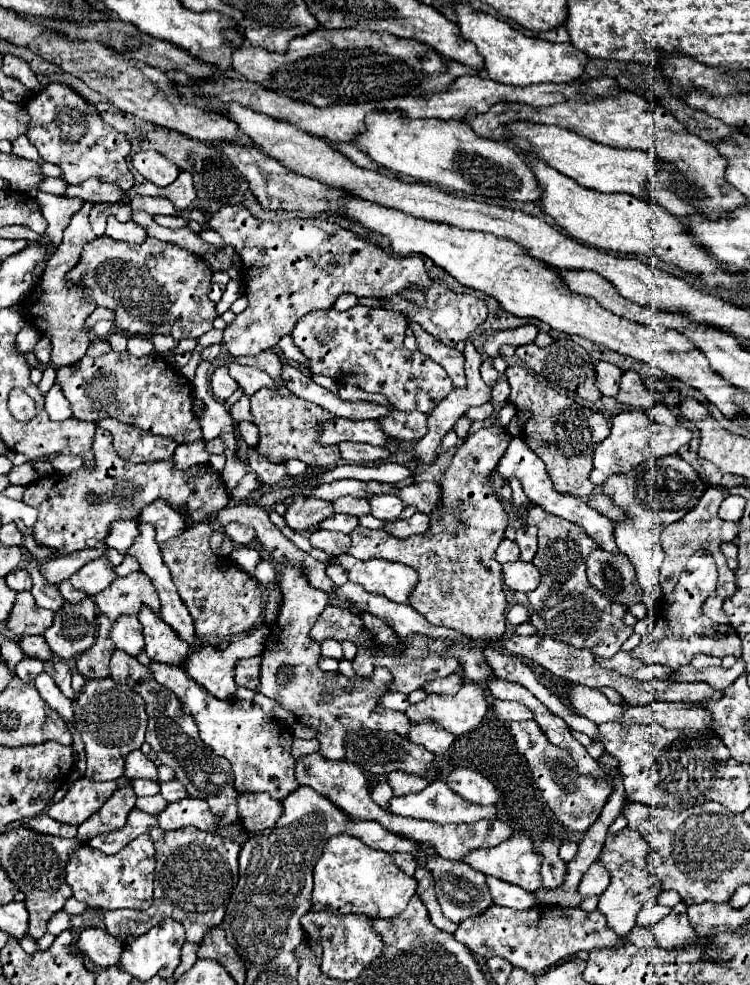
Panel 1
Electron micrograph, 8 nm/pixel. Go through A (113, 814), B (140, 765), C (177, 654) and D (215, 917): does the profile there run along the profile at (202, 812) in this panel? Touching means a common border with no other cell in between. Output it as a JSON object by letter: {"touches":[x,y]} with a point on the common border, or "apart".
{"A":"apart","B":"apart","C":"apart","D":{"touches":[182,827]}}

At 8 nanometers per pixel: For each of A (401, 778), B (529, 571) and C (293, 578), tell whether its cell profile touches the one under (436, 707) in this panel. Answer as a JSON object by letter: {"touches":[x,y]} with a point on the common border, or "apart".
{"A":"apart","B":"apart","C":{"touches":[407,717]}}

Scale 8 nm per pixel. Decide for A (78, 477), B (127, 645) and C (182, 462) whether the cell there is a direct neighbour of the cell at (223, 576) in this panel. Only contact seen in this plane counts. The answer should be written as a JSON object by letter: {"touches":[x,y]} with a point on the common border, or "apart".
{"A":{"touches":[199,522]},"B":"apart","C":"apart"}

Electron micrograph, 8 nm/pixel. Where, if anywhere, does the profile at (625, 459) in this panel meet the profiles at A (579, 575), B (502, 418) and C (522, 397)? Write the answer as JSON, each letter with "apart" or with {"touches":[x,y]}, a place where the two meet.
{"A":"apart","B":"apart","C":{"touches":[593,457]}}

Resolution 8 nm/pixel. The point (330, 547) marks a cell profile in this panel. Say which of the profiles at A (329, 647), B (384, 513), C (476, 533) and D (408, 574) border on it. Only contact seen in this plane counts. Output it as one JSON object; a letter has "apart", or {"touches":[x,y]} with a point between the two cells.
{"A":"apart","B":"apart","C":{"touches":[350,544]},"D":{"touches":[339,554]}}

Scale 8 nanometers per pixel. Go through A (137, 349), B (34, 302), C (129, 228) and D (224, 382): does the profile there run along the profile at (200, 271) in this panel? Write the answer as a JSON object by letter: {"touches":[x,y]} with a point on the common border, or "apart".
{"A":{"touches":[139,335]},"B":{"touches":[76,286]},"C":{"touches":[124,240]},"D":"apart"}

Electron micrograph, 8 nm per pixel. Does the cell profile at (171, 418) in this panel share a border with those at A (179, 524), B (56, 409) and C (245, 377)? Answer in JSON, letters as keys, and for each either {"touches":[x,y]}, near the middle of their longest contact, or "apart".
{"A":"apart","B":{"touches":[65,397]},"C":"apart"}

